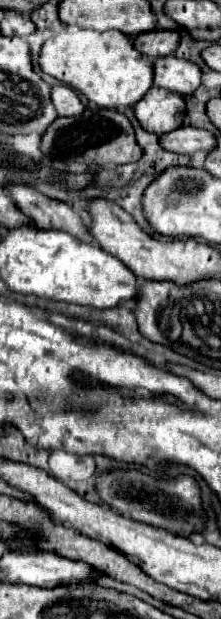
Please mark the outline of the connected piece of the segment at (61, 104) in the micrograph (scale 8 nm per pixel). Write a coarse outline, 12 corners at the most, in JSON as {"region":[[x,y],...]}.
{"region":[[51,86],[59,116],[79,116],[85,110],[69,86]]}

